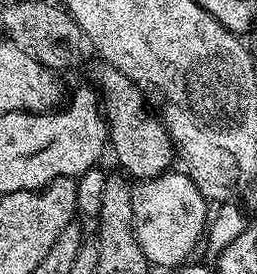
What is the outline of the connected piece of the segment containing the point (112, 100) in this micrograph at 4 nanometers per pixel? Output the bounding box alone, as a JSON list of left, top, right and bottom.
[86,61,176,181]

